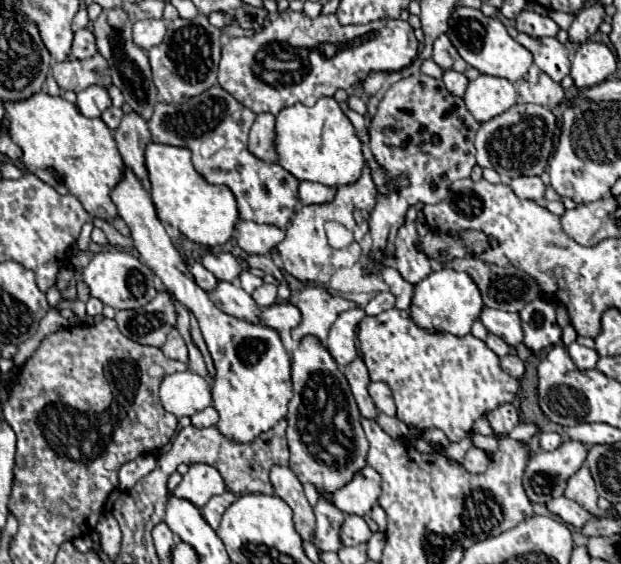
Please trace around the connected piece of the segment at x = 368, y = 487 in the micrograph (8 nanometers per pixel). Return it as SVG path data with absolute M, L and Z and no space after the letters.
M363 467L349 485L339 489L331 499L349 515L369 515L381 495L381 475L373 467Z

